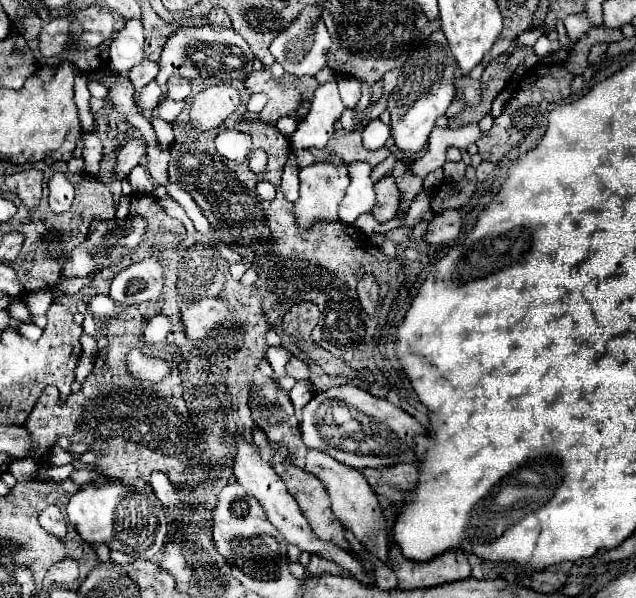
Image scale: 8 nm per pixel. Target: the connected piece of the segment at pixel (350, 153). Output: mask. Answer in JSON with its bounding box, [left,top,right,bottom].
[309,130,389,166]

